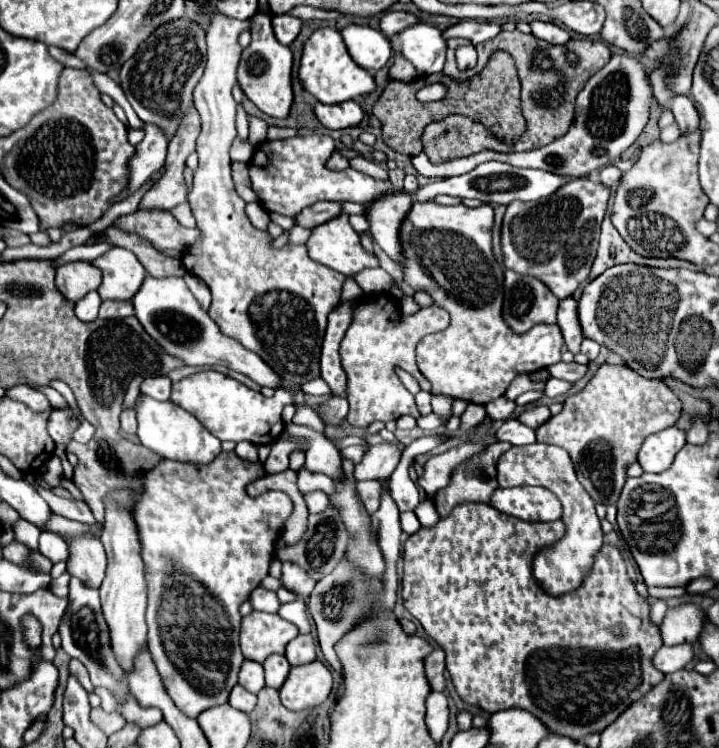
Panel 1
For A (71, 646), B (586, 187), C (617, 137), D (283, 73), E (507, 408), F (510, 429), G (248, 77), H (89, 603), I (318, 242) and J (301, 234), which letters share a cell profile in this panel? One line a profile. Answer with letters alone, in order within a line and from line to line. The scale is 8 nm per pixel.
A H
B
C
D G
E
F
I
J

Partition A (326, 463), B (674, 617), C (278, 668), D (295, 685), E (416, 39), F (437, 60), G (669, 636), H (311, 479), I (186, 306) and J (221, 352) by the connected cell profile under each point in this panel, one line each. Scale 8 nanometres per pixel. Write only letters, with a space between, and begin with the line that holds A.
A
B G
C
D
E F
H
I J

